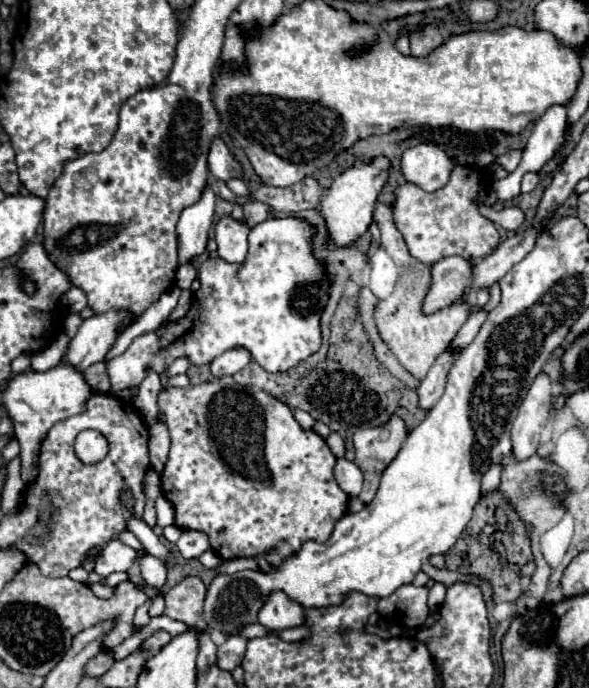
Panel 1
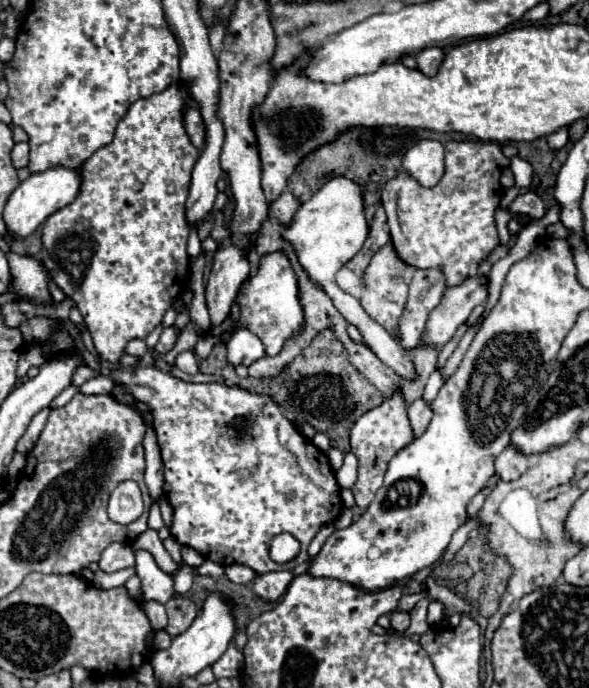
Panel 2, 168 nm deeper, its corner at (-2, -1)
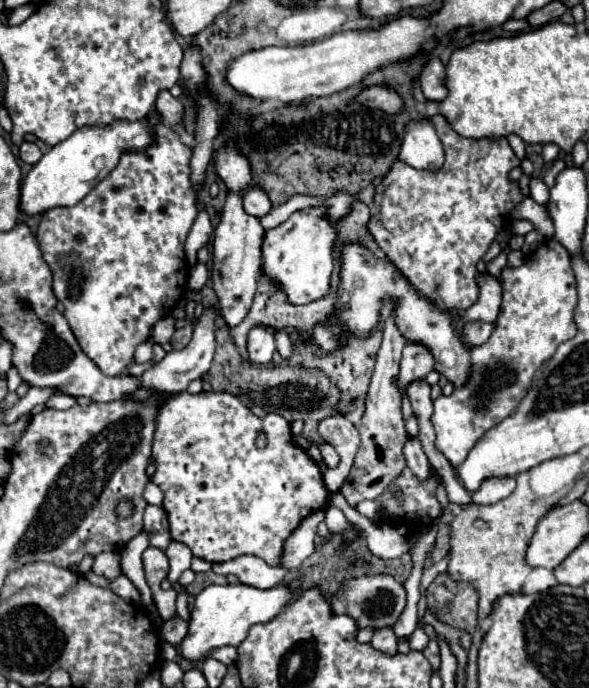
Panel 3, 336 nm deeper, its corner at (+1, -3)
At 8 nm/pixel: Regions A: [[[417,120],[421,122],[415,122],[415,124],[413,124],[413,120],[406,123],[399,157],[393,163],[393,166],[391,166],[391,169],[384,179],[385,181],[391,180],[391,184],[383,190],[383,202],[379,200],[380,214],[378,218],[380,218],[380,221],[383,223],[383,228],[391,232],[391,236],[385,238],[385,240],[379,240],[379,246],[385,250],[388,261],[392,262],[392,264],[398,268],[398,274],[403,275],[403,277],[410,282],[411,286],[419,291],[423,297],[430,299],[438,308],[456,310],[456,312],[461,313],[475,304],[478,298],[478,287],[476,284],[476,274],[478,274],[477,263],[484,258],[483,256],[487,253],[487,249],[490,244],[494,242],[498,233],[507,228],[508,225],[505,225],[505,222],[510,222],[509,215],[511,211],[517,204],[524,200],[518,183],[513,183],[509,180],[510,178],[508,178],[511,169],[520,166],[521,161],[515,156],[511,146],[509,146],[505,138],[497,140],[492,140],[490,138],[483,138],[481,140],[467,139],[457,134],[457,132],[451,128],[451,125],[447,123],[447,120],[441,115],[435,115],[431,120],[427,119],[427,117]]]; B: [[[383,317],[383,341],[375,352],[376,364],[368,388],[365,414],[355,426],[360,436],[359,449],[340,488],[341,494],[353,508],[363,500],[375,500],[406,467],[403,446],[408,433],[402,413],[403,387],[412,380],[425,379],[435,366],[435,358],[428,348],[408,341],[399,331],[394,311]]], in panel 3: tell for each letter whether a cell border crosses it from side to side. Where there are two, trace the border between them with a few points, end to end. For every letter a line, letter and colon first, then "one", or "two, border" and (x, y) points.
A: two, border (431, 120), (443, 149), (441, 168), (436, 171), (416, 169), (397, 159)
B: two, border (407, 340), (401, 350), (396, 376), (397, 382), (402, 387)

